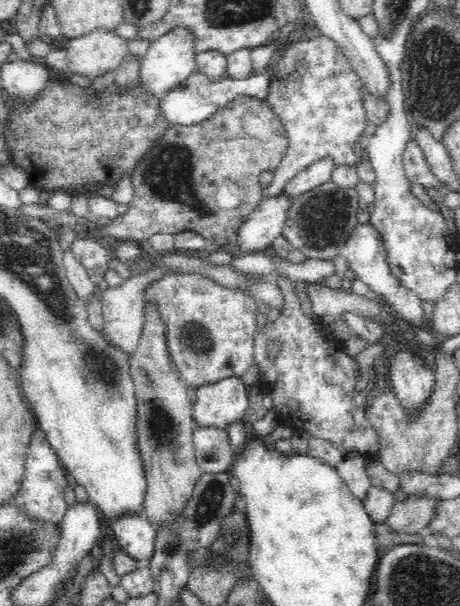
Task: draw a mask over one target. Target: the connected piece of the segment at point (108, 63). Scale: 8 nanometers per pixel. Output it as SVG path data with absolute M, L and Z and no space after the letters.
M99 29L77 39L68 39L65 50L68 53L66 69L95 81L97 77L113 71L123 61L128 54L128 39L119 37L114 31Z

